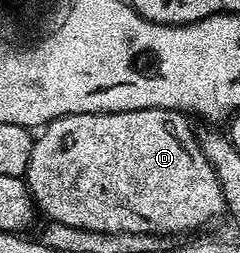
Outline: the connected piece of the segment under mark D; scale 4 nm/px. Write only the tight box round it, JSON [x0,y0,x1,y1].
[26,108,224,234]

